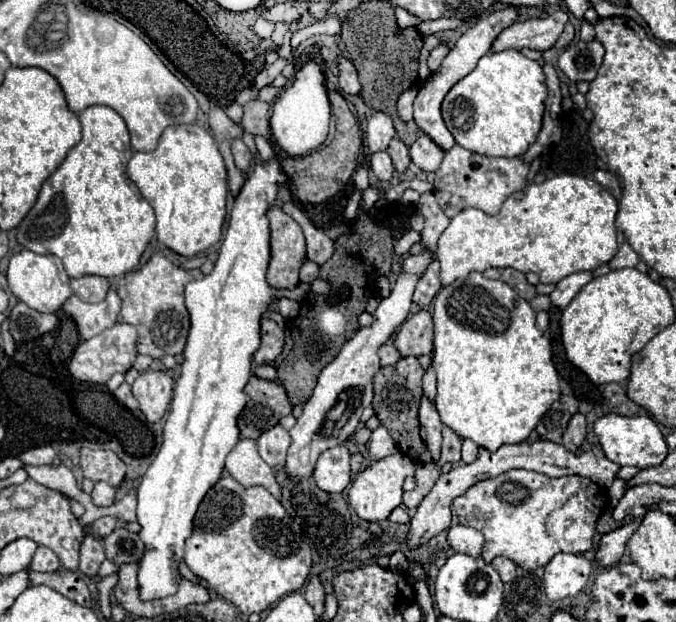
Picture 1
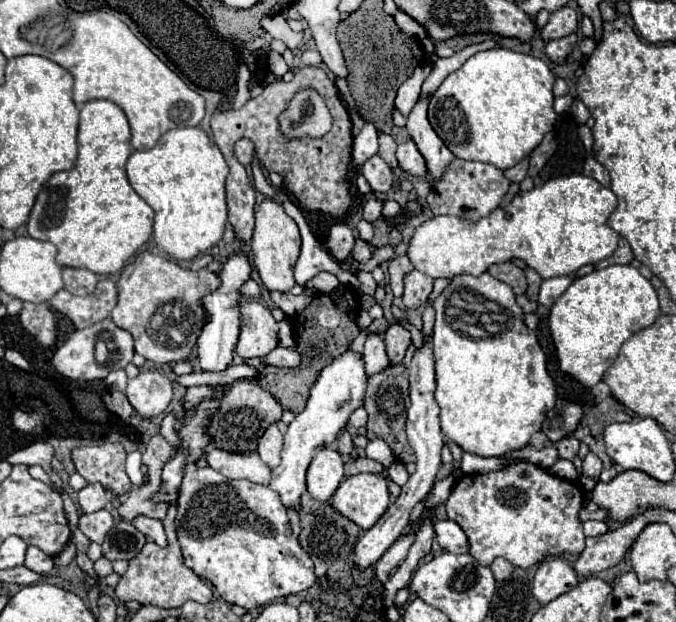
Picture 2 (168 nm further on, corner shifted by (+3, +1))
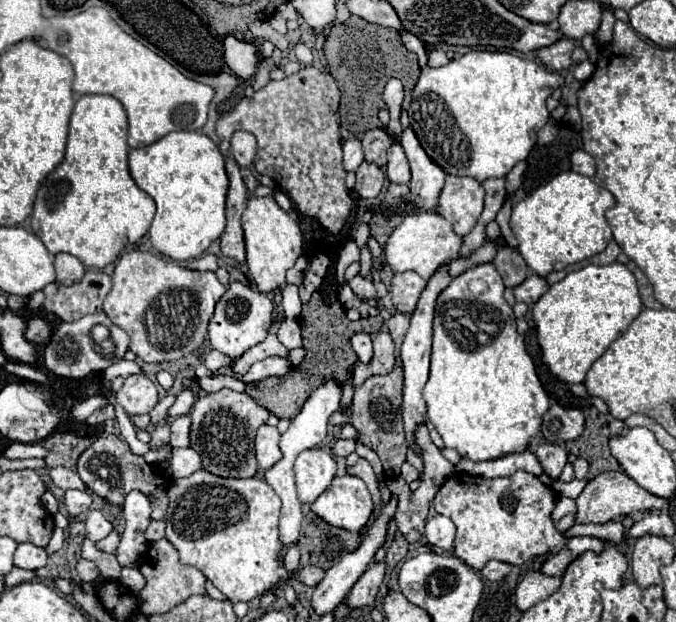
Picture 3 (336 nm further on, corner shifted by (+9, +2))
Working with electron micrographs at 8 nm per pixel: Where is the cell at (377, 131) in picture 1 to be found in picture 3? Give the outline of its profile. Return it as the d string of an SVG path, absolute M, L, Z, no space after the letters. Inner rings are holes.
M356 137L344 141L344 169L346 171L356 171L360 167L360 163L364 161L362 157L362 147L360 147L360 141Z

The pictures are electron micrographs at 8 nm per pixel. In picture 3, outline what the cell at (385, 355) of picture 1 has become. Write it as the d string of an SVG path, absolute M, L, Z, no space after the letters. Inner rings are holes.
M356 333L352 337L352 347L354 347L354 351L356 351L356 355L362 363L370 361L370 357L372 357L372 337L368 333Z

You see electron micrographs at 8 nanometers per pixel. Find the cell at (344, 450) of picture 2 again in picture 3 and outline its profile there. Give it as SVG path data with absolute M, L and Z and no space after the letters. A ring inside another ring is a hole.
M386 331L374 333L372 341L374 341L374 355L366 365L366 369L354 371L354 379L352 379L354 387L360 387L372 375L386 375L394 367L394 343L390 333Z

